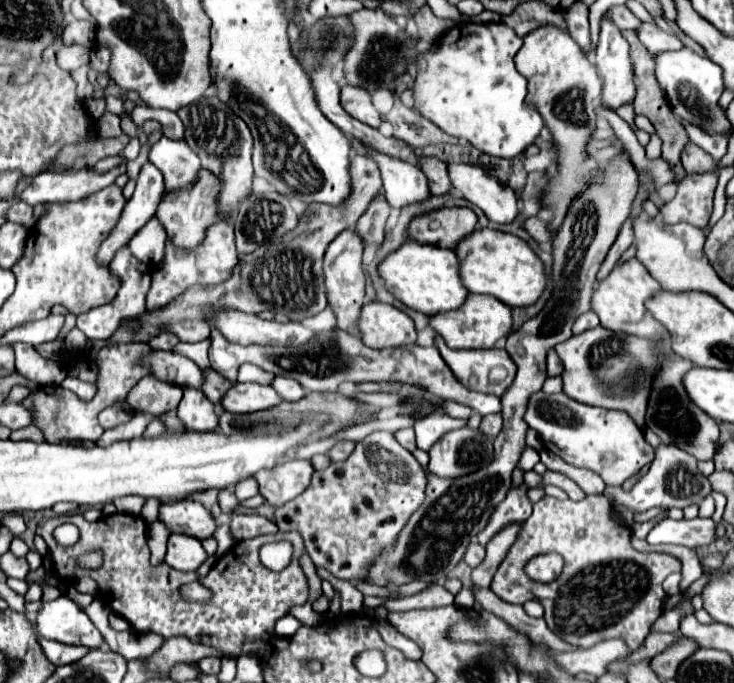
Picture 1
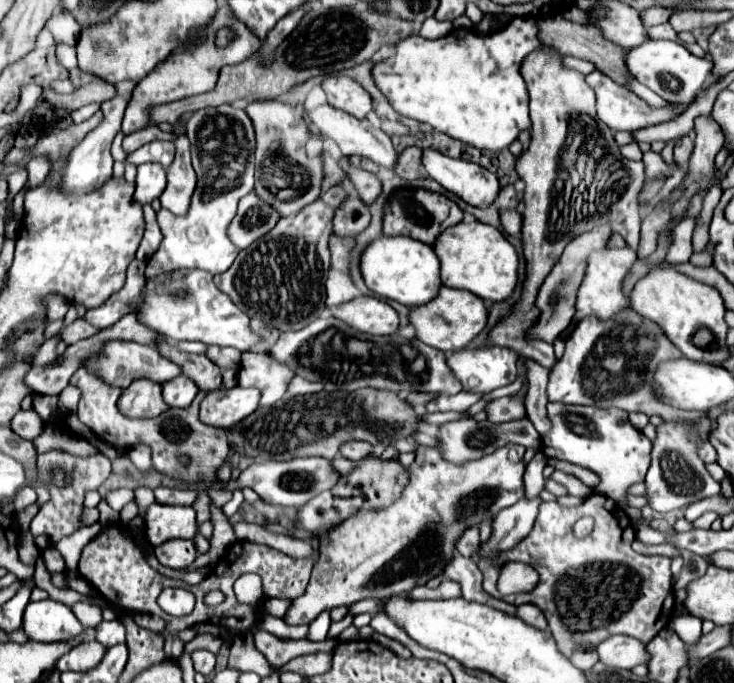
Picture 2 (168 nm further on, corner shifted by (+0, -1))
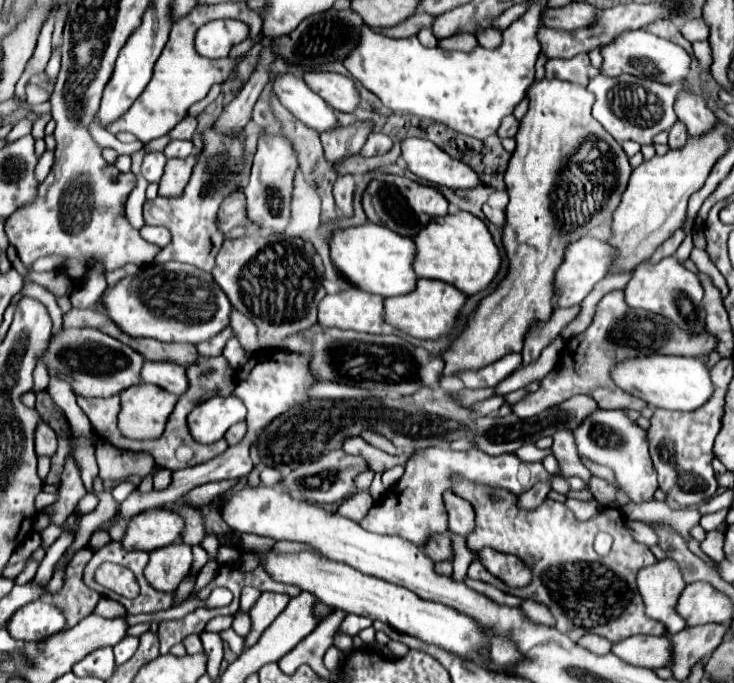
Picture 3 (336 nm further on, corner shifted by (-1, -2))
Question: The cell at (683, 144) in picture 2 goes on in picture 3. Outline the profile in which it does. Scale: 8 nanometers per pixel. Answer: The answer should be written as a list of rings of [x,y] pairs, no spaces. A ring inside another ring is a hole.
[[[678,120],[672,128],[670,128],[670,142],[668,142],[668,146],[672,148],[672,150],[676,150],[676,148],[680,148],[680,146],[684,146],[684,142],[688,140],[688,132],[686,132],[686,126]]]

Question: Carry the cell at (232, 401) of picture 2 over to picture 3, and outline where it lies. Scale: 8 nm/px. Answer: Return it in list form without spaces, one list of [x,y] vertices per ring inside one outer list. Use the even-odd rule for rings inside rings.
[[[210,398],[188,414],[188,428],[192,430],[192,438],[196,438],[196,442],[212,444],[224,438],[226,430],[244,418],[246,406],[240,398]]]

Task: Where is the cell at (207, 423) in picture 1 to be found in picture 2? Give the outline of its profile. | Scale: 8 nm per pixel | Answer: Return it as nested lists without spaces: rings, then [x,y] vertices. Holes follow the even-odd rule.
[[[185,375],[175,377],[173,381],[163,383],[163,397],[165,397],[165,401],[167,401],[169,407],[187,409],[193,403],[193,399],[197,397],[197,393],[199,393],[199,389]]]

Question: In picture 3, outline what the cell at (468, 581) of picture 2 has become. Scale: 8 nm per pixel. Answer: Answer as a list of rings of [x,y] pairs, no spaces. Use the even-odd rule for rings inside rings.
[[[448,532],[436,534],[436,538],[432,538],[432,542],[428,542],[428,546],[424,546],[424,552],[434,562],[452,560],[452,548],[450,548],[450,536],[448,536]]]

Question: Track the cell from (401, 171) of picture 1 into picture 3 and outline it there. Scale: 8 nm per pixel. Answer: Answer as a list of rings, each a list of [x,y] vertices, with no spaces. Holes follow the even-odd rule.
[[[278,74],[272,82],[272,90],[282,106],[306,126],[318,132],[326,132],[336,126],[334,110],[318,94],[314,94],[302,78],[294,74]]]

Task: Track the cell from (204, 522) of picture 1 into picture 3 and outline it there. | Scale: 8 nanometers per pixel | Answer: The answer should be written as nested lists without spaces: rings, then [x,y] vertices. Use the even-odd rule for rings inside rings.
[[[144,510],[128,520],[120,544],[124,546],[124,550],[150,552],[176,542],[180,538],[182,528],[182,518],[170,510]]]

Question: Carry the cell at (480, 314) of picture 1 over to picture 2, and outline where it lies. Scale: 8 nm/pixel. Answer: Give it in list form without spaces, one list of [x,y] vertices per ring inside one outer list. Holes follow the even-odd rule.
[[[441,287],[439,295],[421,307],[411,309],[411,323],[417,329],[417,337],[441,351],[461,351],[487,327],[489,307],[481,297],[475,297],[471,291]]]

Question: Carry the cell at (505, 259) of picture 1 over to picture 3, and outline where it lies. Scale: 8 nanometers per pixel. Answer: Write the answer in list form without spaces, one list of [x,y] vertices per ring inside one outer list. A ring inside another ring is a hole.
[[[456,212],[456,214],[446,214],[446,218],[436,218],[436,220],[428,222],[428,226],[424,226],[424,230],[412,240],[416,242],[416,262],[412,264],[416,274],[420,278],[434,278],[434,280],[448,282],[464,294],[476,294],[476,292],[488,288],[488,284],[494,280],[494,276],[500,270],[500,252],[490,236],[486,224],[480,218],[476,218],[474,214]]]

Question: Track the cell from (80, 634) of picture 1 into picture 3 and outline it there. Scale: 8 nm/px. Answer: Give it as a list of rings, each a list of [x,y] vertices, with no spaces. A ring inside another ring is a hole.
[[[36,600],[16,610],[16,614],[12,614],[12,618],[8,620],[6,628],[16,640],[36,642],[60,632],[64,624],[64,614],[54,604],[46,600]]]

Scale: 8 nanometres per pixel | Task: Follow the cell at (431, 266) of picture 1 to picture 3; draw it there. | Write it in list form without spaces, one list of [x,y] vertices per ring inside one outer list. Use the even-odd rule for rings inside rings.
[[[366,222],[362,226],[336,228],[328,238],[328,244],[330,244],[332,264],[352,286],[384,298],[408,294],[414,290],[418,280],[416,272],[412,270],[416,246],[410,238],[398,236],[386,226]]]

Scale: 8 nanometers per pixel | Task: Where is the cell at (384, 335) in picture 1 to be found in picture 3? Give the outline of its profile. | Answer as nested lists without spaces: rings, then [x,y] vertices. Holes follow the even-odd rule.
[[[350,288],[338,294],[326,294],[320,302],[318,322],[324,326],[340,326],[364,334],[378,334],[382,326],[384,298]]]

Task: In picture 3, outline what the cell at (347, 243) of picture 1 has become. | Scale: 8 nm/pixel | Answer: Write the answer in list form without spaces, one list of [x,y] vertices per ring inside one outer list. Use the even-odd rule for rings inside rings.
[[[346,174],[346,176],[338,176],[334,182],[334,200],[336,200],[336,208],[344,214],[350,216],[352,214],[352,194],[354,194],[354,176]]]

